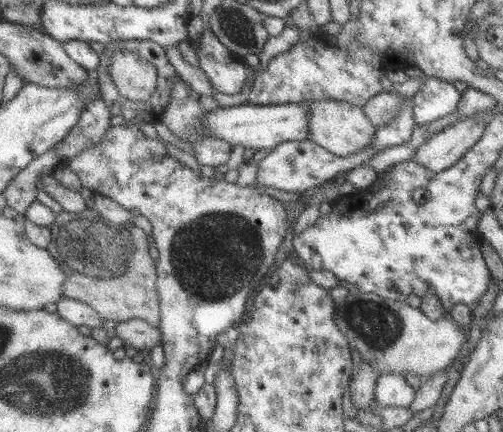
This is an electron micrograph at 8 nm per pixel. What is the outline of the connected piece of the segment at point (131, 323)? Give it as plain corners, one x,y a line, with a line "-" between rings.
130,319
124,322
114,324
116,335
123,341
124,344
135,347
138,351
143,350
145,347
150,349
154,345
160,343
160,331
157,327
153,327
145,323
142,319

